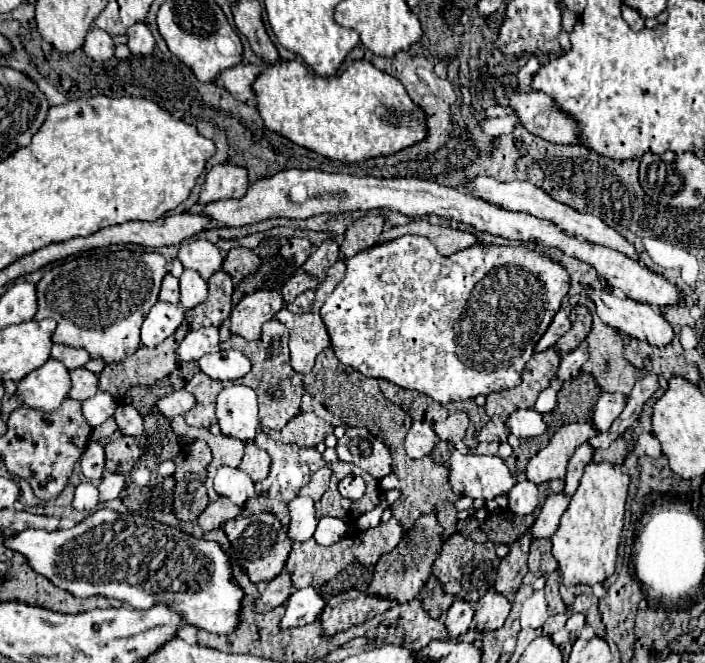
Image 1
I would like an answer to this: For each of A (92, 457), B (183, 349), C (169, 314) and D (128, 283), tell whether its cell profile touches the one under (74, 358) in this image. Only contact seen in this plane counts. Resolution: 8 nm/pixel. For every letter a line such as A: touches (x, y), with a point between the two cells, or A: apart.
A: apart
B: apart
C: apart
D: touches (74, 347)

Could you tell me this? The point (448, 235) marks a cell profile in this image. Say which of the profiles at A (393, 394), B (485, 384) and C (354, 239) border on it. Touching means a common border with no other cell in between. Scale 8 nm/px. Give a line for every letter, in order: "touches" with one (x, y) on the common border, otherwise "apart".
A: apart
B: touches (431, 244)
C: touches (380, 234)

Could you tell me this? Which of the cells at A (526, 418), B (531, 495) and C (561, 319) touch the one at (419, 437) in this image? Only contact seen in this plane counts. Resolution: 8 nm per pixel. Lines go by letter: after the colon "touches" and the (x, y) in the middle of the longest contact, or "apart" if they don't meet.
A: apart
B: apart
C: apart

